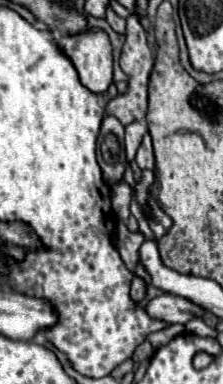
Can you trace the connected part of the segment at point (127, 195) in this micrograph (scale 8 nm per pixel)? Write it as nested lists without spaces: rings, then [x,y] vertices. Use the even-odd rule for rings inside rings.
[[[119,180],[111,186],[111,204],[113,210],[117,214],[119,220],[127,220],[129,218],[129,204],[131,204],[131,186],[125,180]]]

